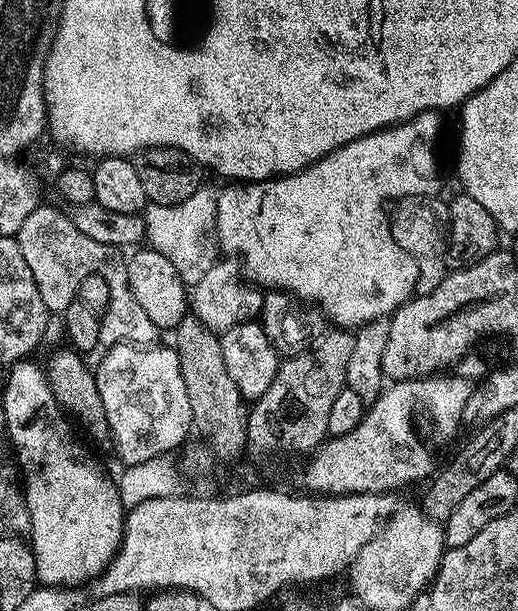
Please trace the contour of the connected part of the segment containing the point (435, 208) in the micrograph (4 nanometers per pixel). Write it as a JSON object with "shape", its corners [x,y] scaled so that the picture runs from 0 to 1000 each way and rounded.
{"shape":[[[782,321],[755,342],[757,388],[807,429],[811,452],[803,457],[801,483],[830,481],[857,460],[869,444],[865,429],[865,334],[832,321]]]}

